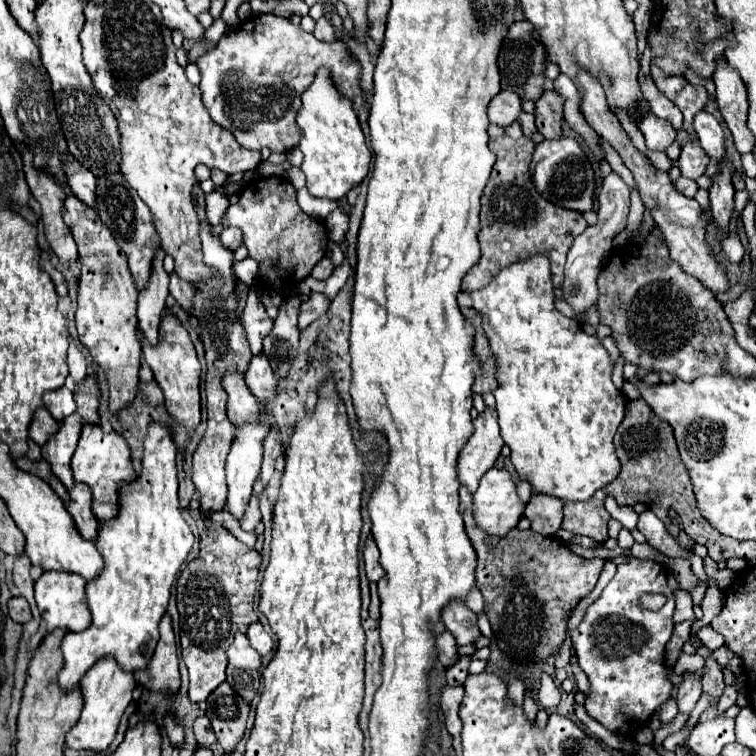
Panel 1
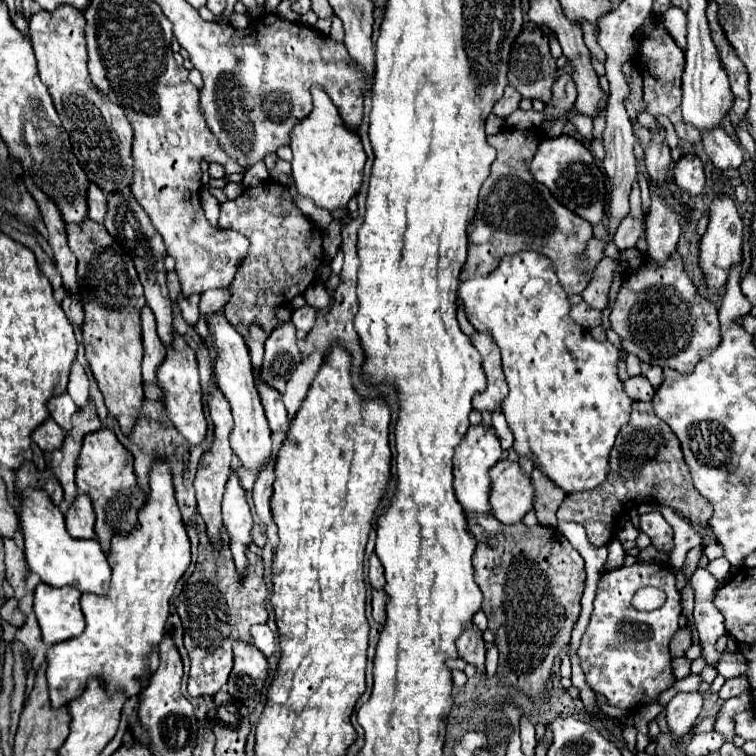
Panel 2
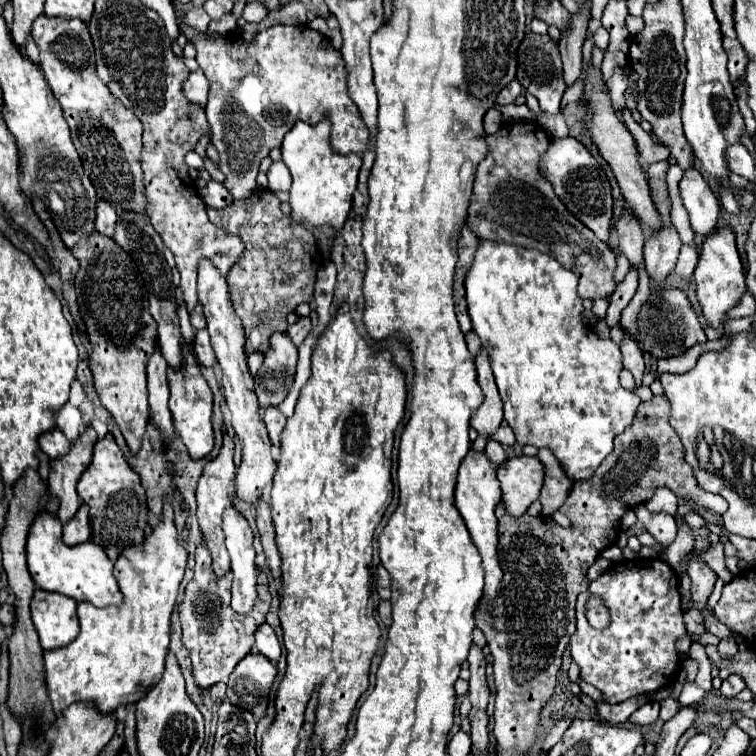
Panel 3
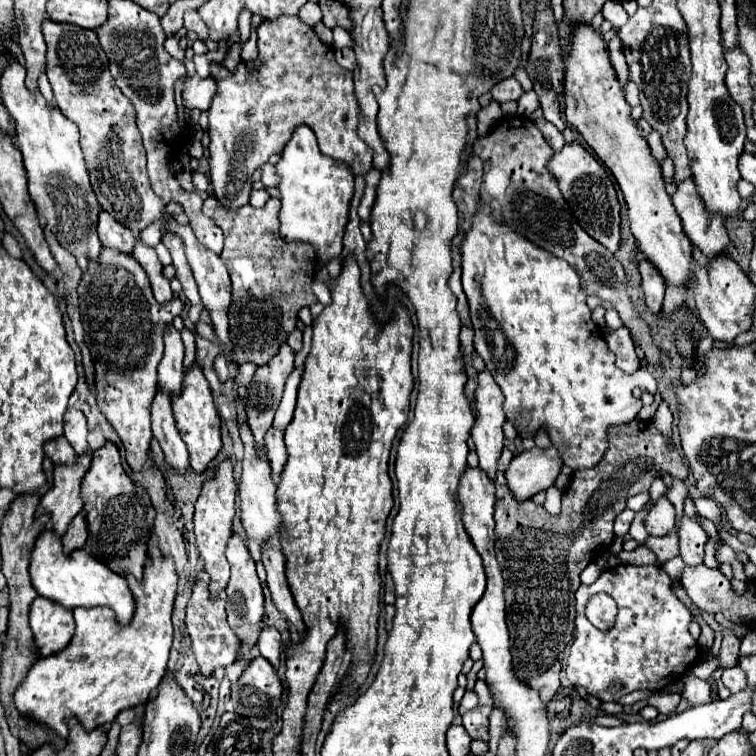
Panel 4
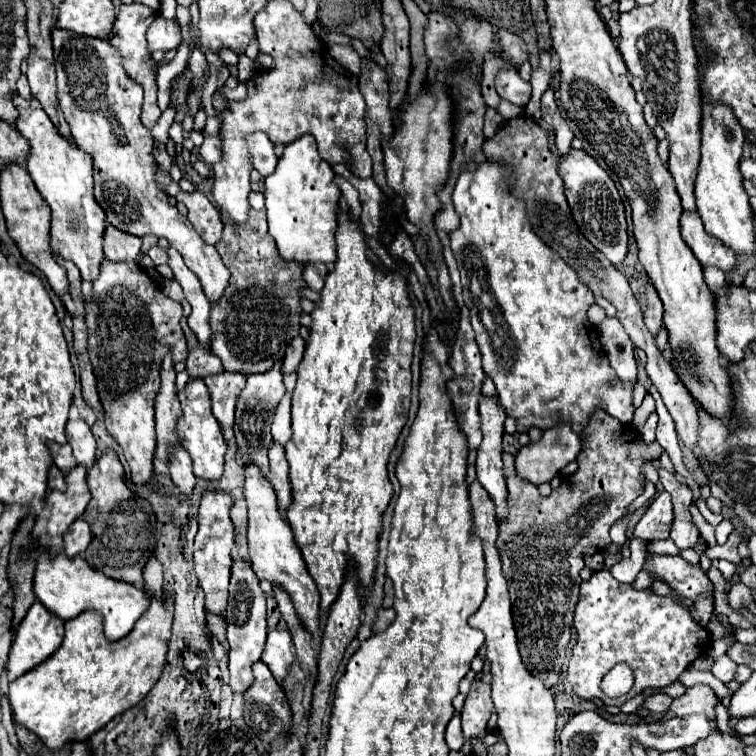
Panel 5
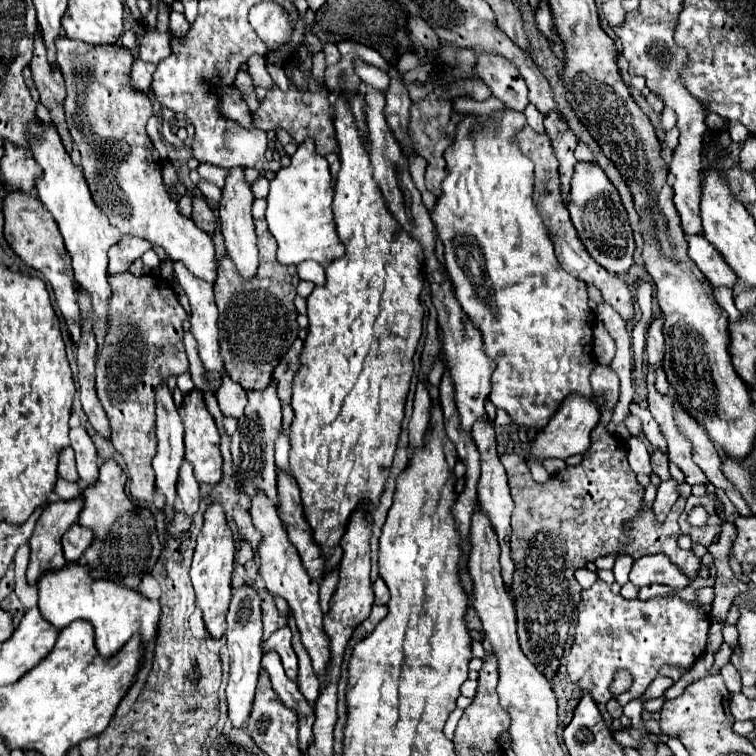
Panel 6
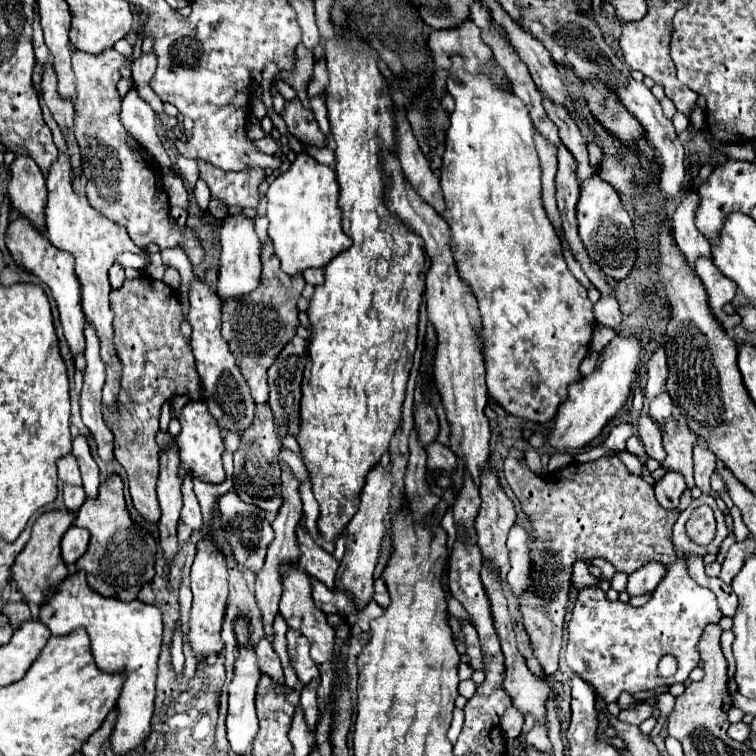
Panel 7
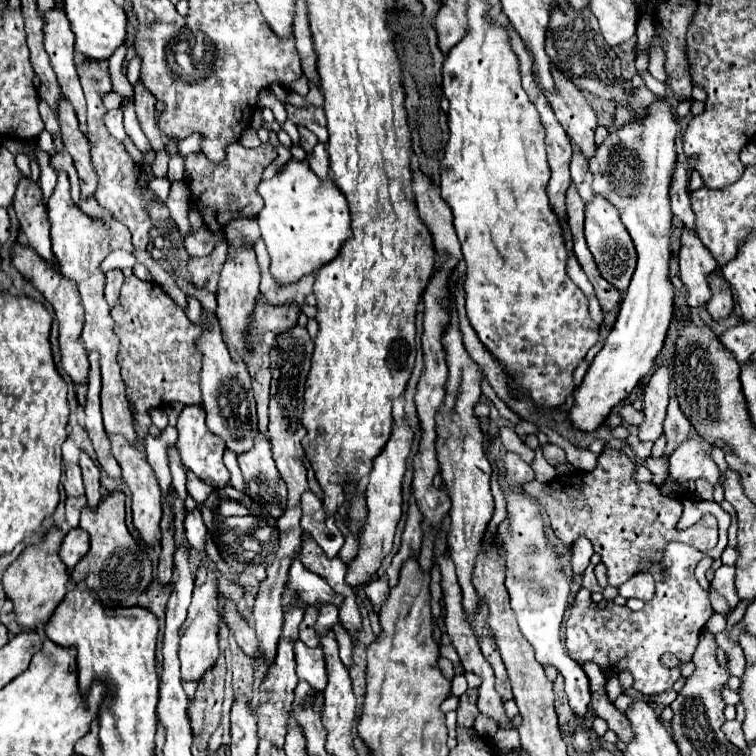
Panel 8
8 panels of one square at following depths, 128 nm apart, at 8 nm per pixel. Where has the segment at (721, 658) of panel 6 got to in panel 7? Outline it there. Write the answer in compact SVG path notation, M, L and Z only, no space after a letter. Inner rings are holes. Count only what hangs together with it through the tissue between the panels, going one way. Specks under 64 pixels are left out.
M724 630L724 634L722 634L722 652L728 660L728 676L730 678L734 676L734 668L736 668L734 666L734 656L732 656L732 640L734 640L734 634L730 630Z

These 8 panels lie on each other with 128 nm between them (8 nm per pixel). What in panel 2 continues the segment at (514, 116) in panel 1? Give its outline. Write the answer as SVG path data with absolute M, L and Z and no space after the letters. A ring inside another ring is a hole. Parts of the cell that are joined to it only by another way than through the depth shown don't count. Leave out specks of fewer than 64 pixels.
M506 86L506 90L504 90L504 96L496 102L496 106L494 106L494 114L498 116L498 118L508 118L516 108L518 108L518 102L522 100L522 96L512 88L512 86Z

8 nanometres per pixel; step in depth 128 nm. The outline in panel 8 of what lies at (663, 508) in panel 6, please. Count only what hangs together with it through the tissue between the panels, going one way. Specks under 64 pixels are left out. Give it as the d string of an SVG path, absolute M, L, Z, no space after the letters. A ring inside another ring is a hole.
M700 434L696 438L690 438L682 442L672 454L670 454L670 474L660 486L662 496L676 496L680 484L688 480L706 478L714 486L714 500L724 500L724 490L716 484L718 482L718 466L710 458L710 444L702 440Z

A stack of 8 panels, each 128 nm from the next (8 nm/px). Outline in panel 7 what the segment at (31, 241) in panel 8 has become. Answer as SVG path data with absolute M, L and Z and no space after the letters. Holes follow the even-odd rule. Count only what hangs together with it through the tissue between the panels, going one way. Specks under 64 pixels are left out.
M16 154L10 168L8 196L16 212L32 220L38 230L44 230L44 206L46 206L46 184L40 168L32 158Z

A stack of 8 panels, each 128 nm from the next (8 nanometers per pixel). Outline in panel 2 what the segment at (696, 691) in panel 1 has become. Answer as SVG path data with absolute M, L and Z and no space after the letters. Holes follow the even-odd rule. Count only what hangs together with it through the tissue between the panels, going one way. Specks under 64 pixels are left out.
M678 692L666 706L668 724L676 738L688 734L702 710L702 694L700 692Z

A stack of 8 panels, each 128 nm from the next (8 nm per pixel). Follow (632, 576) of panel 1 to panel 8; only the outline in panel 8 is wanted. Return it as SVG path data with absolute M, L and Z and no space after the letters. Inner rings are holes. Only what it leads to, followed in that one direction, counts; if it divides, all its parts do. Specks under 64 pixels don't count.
M682 498L684 504L684 514L678 520L676 528L684 530L698 522L702 514L714 514L718 518L718 530L720 530L720 540L718 546L700 552L688 544L678 544L670 542L666 546L664 558L660 564L646 564L642 562L642 570L650 572L656 580L656 594L650 602L640 612L632 612L628 606L616 606L616 604L606 604L598 606L592 602L592 596L586 588L580 588L572 606L570 606L570 616L566 620L566 650L568 656L578 662L580 666L586 662L594 662L602 668L606 680L628 670L634 676L634 688L646 696L658 694L664 690L670 690L674 682L682 676L680 668L676 670L666 670L660 664L660 656L666 652L672 652L678 656L680 662L690 662L692 654L698 646L698 636L710 616L714 614L708 596L698 596L698 582L694 578L694 568L698 560L704 556L718 558L726 544L728 544L728 526L730 526L730 514L720 508L714 500L694 500L694 498Z

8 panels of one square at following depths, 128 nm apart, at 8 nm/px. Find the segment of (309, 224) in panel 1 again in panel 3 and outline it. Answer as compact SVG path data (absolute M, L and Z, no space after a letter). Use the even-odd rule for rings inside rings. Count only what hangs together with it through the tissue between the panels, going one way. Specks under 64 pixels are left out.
M256 188L246 200L236 200L226 208L206 208L212 224L238 234L246 250L240 262L228 274L228 292L236 314L246 332L246 354L266 352L268 338L288 328L286 316L300 302L310 302L314 294L316 272L322 262L318 242L306 228L294 228L290 216L282 214L280 200L268 188Z

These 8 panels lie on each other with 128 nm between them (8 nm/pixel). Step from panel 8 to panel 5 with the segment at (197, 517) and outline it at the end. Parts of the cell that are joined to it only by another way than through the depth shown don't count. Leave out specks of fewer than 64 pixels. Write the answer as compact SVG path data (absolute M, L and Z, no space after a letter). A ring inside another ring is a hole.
M174 444L174 452L170 454L168 468L170 468L170 476L172 476L174 484L182 492L190 494L194 484L196 484L196 476L192 472L192 458L190 458L190 454L180 444Z

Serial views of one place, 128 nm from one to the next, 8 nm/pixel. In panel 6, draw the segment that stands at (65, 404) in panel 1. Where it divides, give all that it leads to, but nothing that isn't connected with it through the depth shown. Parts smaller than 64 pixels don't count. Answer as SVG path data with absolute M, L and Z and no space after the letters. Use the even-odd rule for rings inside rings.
M78 426L70 430L70 446L76 452L76 468L80 474L80 480L84 484L94 484L98 478L98 458L92 438L88 436L86 428Z

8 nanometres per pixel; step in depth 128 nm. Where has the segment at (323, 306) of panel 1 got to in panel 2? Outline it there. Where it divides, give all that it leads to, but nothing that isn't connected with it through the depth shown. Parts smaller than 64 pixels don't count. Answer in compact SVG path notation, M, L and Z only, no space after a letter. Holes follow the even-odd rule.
M308 304L292 312L292 322L296 324L296 330L298 330L298 340L304 340L304 338L306 338L306 334L308 334L310 328L314 326L316 314L318 314L318 308L308 306Z

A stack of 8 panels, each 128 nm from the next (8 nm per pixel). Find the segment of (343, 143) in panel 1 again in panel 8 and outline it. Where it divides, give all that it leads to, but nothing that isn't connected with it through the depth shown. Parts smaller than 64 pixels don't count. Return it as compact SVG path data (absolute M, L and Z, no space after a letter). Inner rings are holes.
M290 160L278 176L274 176L272 180L260 182L258 194L264 198L264 210L260 212L258 224L260 224L262 238L266 242L268 254L272 258L270 272L278 284L298 282L304 274L312 274L314 268L328 264L330 260L334 260L334 256L338 256L342 244L350 238L350 212L348 212L346 198L342 196L342 192L332 180L320 180L312 172L308 160L304 162Z

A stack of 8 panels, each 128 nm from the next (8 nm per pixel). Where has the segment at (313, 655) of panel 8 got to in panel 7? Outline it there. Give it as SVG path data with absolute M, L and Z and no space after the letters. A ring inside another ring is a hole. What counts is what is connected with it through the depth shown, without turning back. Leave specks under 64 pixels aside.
M289 629L286 634L290 666L302 684L308 684L318 676L318 668L308 654L308 640L299 631Z

